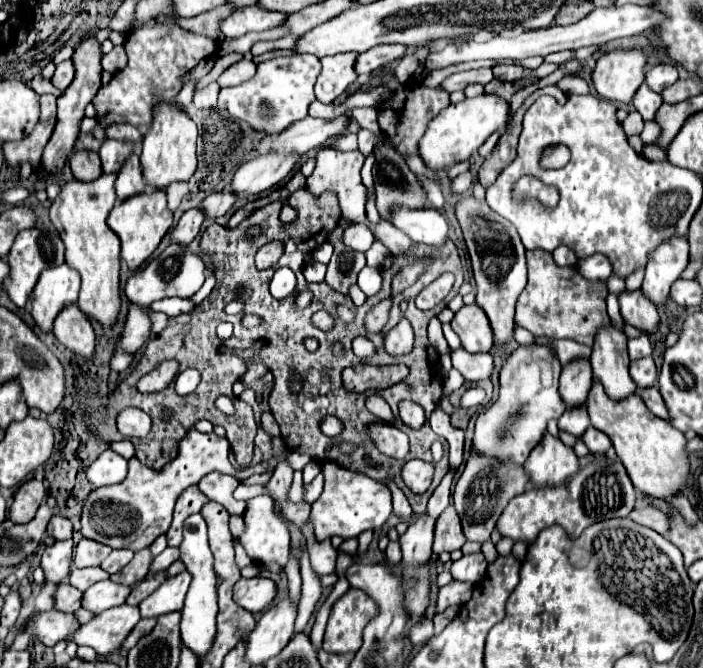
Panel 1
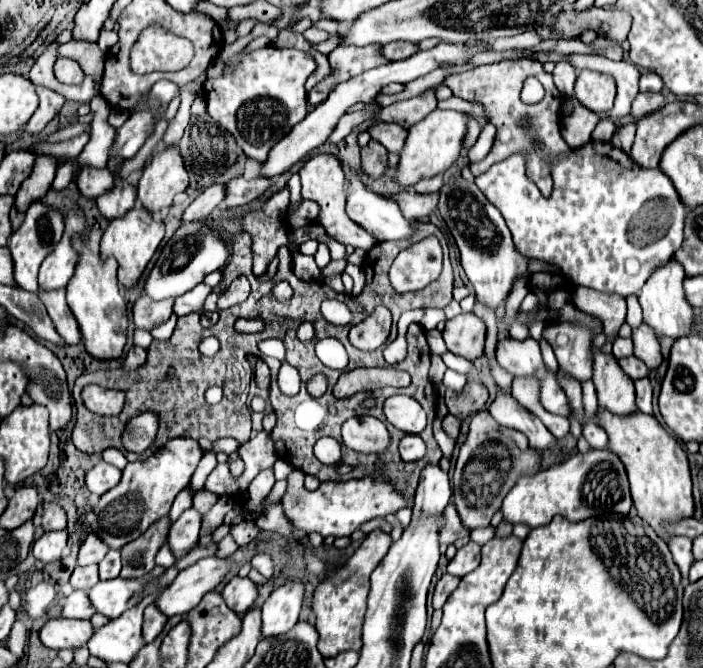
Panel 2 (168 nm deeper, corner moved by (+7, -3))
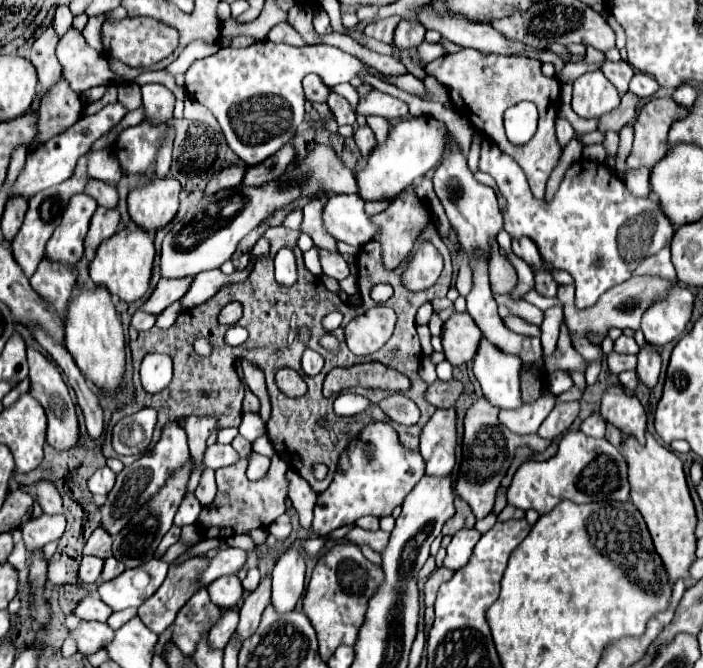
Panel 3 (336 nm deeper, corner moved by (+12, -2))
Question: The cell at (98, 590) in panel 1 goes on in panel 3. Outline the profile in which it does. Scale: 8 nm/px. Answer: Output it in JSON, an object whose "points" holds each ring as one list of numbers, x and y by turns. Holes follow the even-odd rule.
{"points":[[152,559,136,569,126,569,116,579,98,585,98,597,112,609,122,611,128,607,140,607,152,597,168,573,168,563]]}

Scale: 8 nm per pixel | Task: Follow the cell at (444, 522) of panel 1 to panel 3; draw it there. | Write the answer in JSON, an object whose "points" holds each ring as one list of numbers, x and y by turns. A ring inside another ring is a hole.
{"points":[[456,497,454,507,456,507,454,517,450,517,450,519,444,523,444,527,442,527,443,536,453,536,454,533,456,533,456,531,460,531,460,529,472,529,472,527,474,527,474,523,476,523,476,519,474,519,472,511,468,509,468,505,466,505,460,497]]}

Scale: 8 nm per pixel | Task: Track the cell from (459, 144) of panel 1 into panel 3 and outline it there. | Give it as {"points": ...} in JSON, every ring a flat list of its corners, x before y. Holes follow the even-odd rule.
{"points":[[420,115,402,119,388,133,388,141,384,145,378,145,372,157,368,157,368,161,356,173,360,187,358,195,364,197,364,201,378,201,378,199,388,199,412,187,414,183,418,183,418,177,424,177,430,169,440,165,446,151,446,141,448,141,448,129,436,117]]}

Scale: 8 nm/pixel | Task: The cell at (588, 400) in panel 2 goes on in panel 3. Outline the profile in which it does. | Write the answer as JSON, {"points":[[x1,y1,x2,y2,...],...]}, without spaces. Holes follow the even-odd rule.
{"points":[[562,323,556,353,544,359,547,372,561,369,564,371,578,371,578,373,584,373,584,371,586,371,586,363,588,363,588,361,574,349,572,341,568,341,568,337,564,337,564,323]]}

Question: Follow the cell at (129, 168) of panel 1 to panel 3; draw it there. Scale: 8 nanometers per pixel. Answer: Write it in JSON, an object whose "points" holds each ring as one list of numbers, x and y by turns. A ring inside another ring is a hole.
{"points":[[98,207,92,221,90,221,90,231,86,235,86,245,88,247,98,247,104,239,112,237,112,233,118,231,118,223,120,223,120,213,118,209,106,209,106,207]]}

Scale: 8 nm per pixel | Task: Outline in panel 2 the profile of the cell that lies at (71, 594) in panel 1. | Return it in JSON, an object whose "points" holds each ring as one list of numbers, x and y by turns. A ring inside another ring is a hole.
{"points":[[81,590,73,592,67,596,67,604,63,606,63,616,65,618,83,618,89,620,95,614,93,604,89,602,89,596]]}

